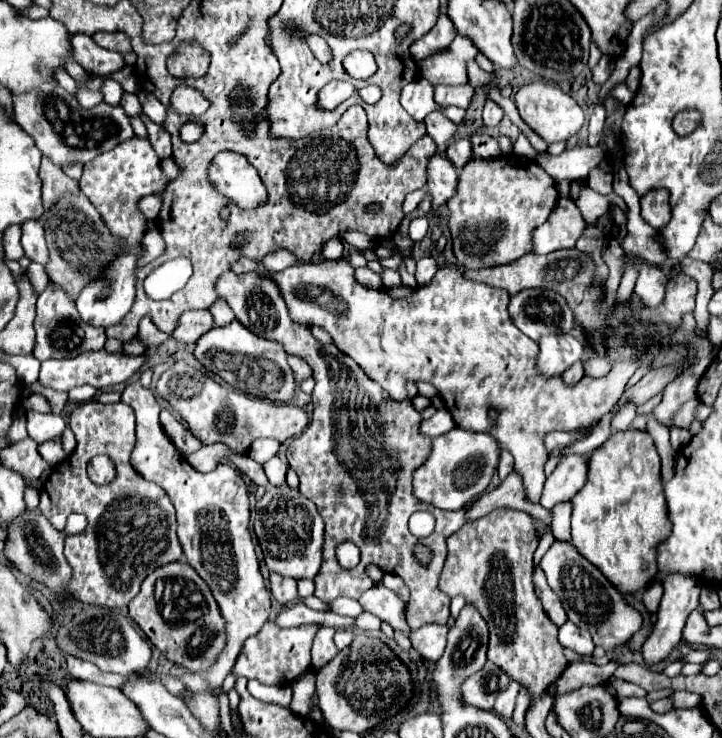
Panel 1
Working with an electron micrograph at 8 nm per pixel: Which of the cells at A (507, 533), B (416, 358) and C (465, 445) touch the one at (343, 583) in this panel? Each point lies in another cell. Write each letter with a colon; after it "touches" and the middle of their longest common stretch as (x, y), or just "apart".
A: touches (444, 562)
B: touches (366, 373)
C: touches (423, 501)

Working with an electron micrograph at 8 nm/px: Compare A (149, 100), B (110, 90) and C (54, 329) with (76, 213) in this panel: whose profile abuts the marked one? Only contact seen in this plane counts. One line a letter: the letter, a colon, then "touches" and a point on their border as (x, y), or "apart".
A: apart
B: apart
C: touches (63, 288)

